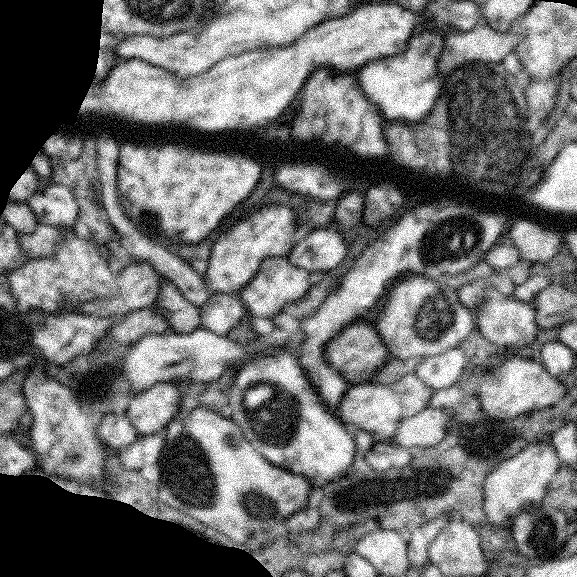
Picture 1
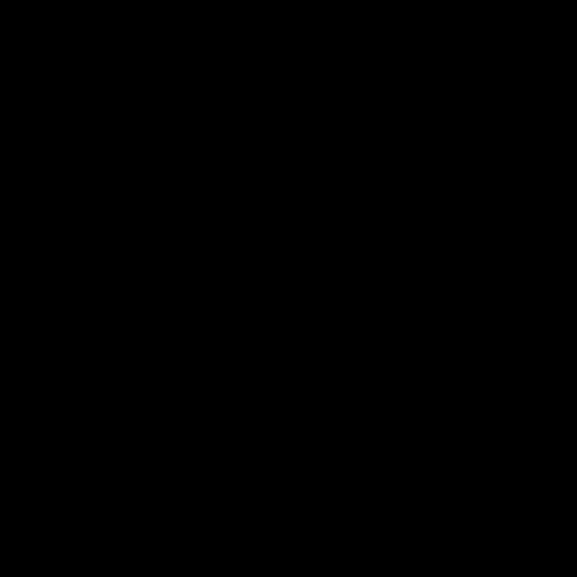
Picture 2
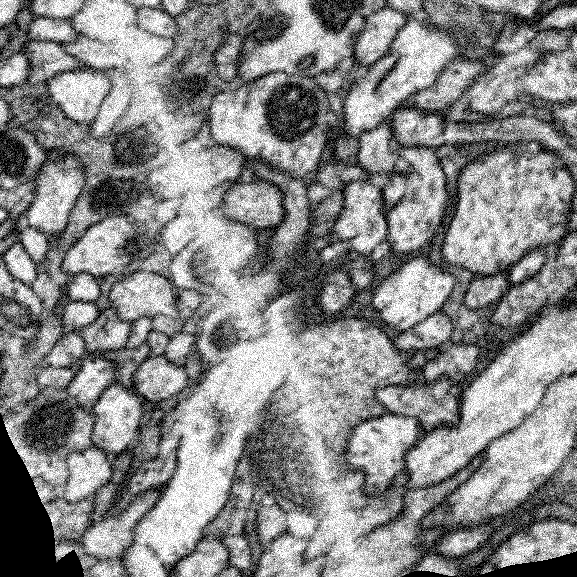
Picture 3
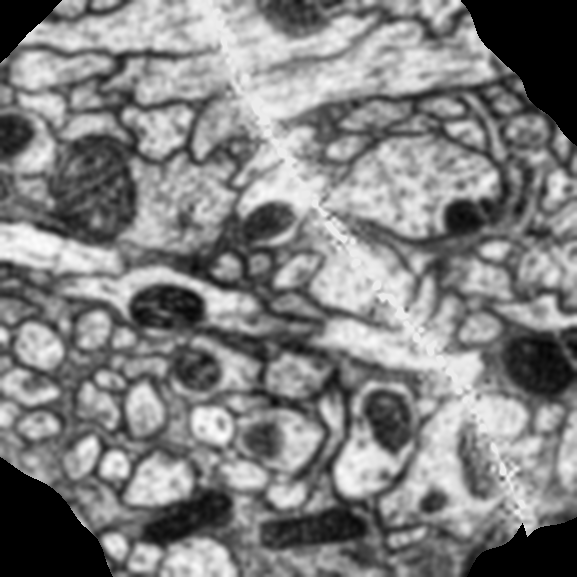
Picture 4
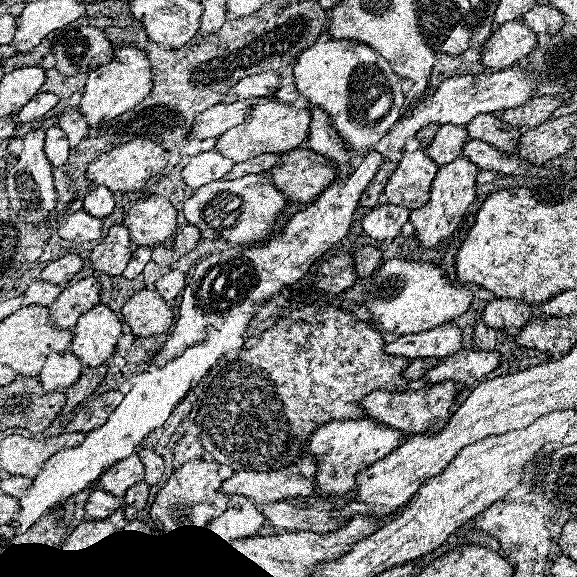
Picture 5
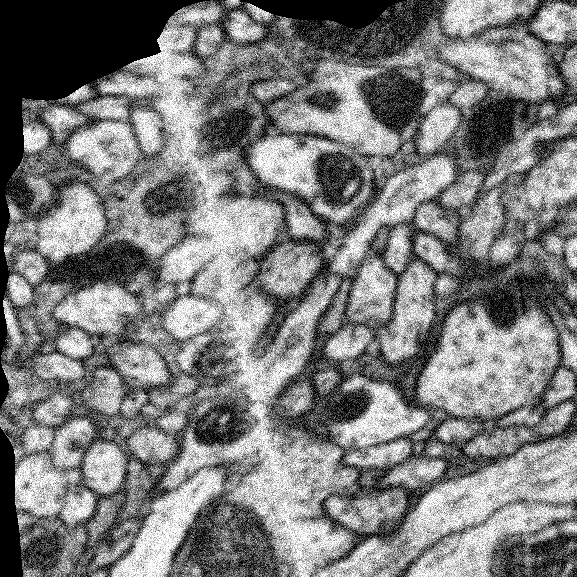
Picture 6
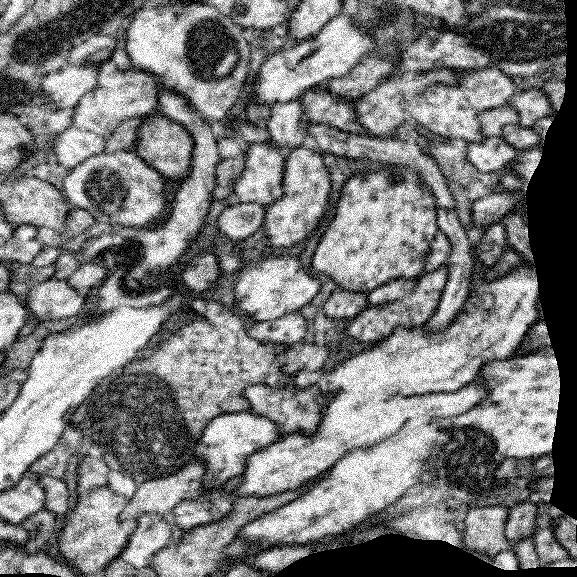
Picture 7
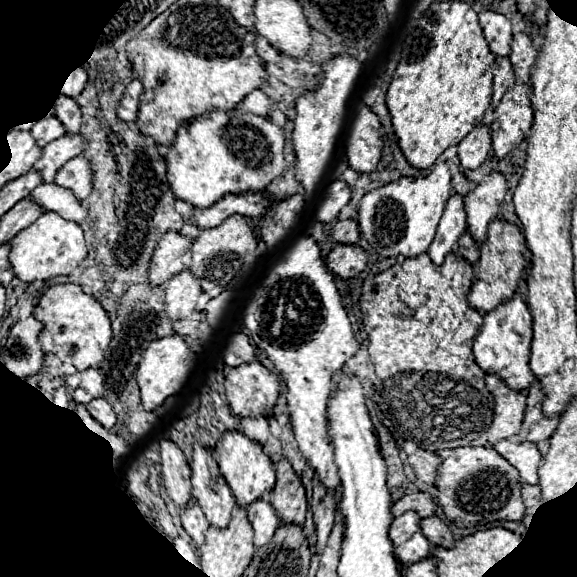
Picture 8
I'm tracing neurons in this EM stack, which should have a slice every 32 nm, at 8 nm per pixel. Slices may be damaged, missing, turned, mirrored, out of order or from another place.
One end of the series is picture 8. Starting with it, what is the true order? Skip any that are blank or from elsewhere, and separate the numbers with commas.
8, 4, 6, 5, 1, 7, 3

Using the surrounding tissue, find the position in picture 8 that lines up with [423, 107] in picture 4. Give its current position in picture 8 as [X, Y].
[522, 75]

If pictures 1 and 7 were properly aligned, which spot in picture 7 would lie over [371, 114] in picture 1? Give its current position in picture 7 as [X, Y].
[261, 409]

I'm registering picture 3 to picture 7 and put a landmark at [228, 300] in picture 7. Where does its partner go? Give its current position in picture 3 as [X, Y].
[366, 316]

